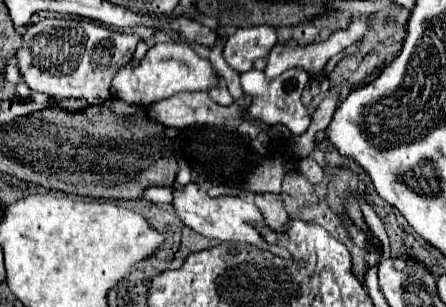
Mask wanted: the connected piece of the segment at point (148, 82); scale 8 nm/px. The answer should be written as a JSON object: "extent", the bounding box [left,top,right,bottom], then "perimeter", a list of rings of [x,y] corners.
{"extent":[111,42,217,104],"perimeter":[[[159,42],[145,54],[143,60],[133,60],[119,70],[111,82],[111,96],[127,104],[153,104],[163,98],[171,98],[177,92],[209,90],[217,82],[217,72],[211,62],[199,58],[185,42]]]}

